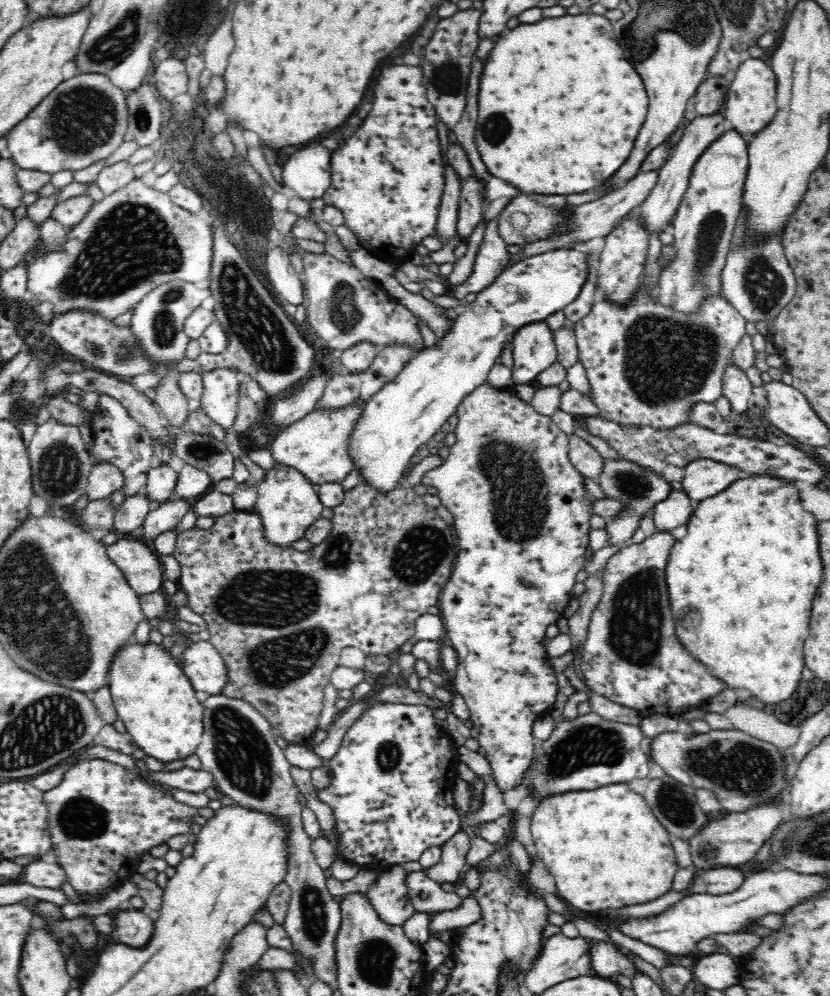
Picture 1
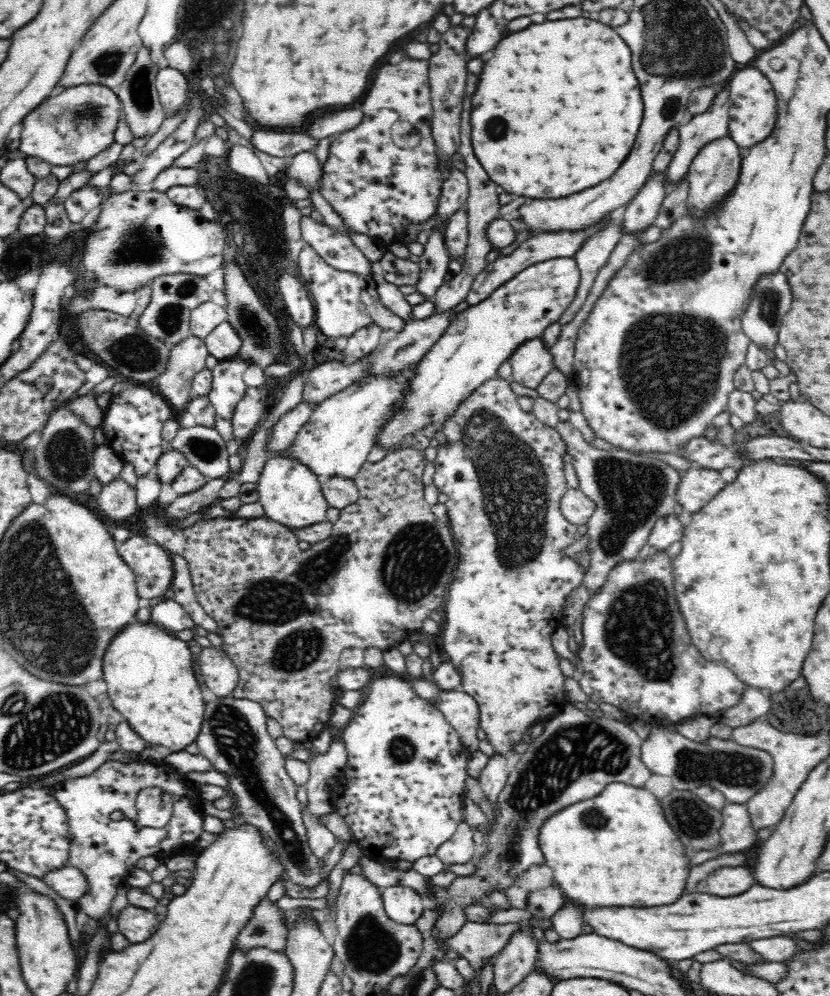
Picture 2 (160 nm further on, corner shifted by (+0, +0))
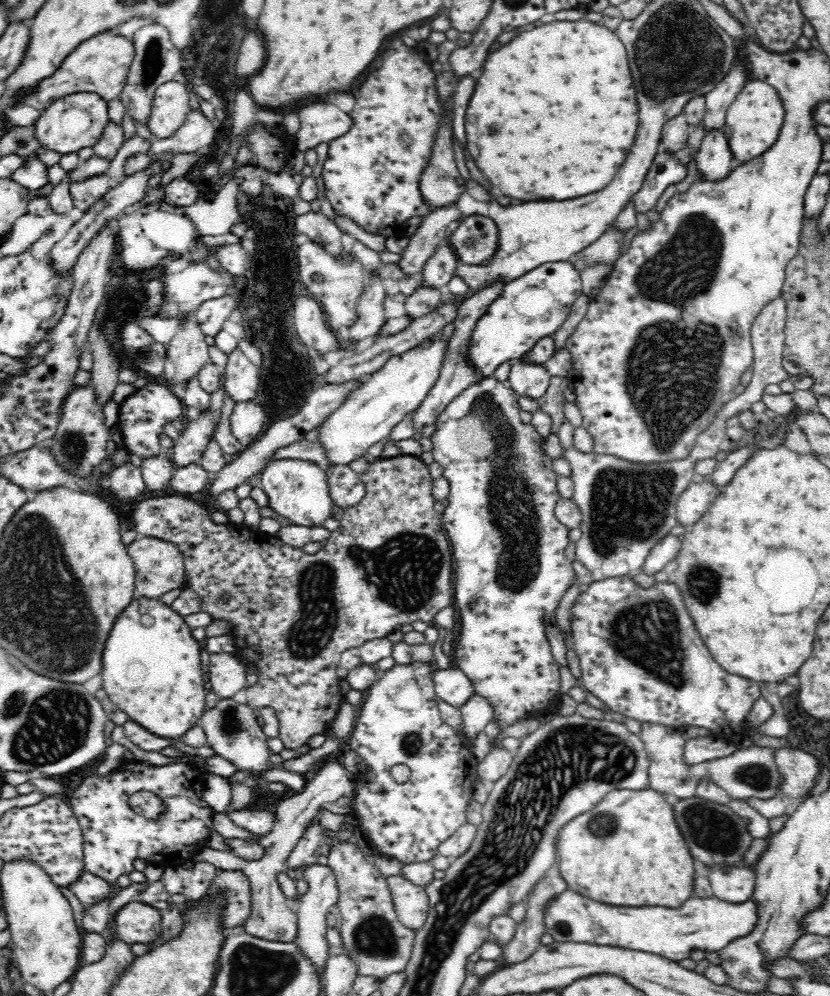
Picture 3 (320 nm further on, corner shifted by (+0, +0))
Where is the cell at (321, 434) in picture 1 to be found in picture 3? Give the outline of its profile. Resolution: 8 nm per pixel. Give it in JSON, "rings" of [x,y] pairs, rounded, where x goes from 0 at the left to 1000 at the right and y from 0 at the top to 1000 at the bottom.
{"rings":[[[533,332],[525,333],[508,345],[471,357],[458,371],[441,380],[439,388],[419,398],[417,406],[412,406],[405,414],[395,418],[395,422],[386,428],[384,444],[393,447],[400,467],[419,466],[429,460],[441,458],[451,446],[467,440],[477,426],[505,410],[525,383],[530,382],[530,370],[535,365],[541,341]]]}

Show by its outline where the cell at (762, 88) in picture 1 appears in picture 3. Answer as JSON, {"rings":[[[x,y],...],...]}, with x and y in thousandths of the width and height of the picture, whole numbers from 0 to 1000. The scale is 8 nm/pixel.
{"rings":[[[906,78],[887,96],[873,116],[871,134],[876,137],[882,159],[900,164],[919,156],[934,143],[945,124],[947,114],[939,92],[924,82]]]}

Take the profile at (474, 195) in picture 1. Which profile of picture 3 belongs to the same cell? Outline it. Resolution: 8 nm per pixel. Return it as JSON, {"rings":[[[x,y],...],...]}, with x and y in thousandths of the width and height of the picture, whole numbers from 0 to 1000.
{"rings":[[[542,244],[535,245],[512,263],[505,276],[505,285],[539,293],[539,285],[553,266]]]}

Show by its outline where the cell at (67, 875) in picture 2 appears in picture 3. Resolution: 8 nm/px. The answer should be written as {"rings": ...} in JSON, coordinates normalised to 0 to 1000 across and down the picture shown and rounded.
{"rings":[[[102,874],[92,888],[83,891],[84,895],[105,911],[120,908],[125,904],[142,902],[147,892],[140,887],[133,887],[108,876]]]}

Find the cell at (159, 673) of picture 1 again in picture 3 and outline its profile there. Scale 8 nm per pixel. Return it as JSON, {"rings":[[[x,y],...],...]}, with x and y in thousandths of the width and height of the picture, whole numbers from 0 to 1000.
{"rings":[[[160,599],[142,616],[125,651],[125,673],[120,675],[124,692],[158,723],[186,738],[214,743],[224,733],[240,727],[247,716],[249,692],[242,666],[245,652],[246,646],[231,638],[223,619],[205,607],[193,600]]]}

